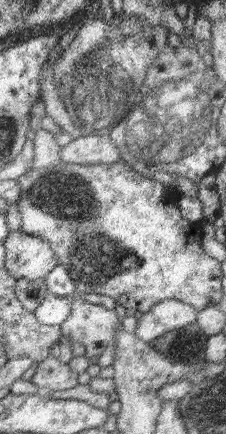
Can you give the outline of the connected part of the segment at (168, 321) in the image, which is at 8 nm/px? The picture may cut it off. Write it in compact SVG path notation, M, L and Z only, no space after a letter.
M168 299L159 302L144 313L137 321L135 330L143 341L152 342L162 335L181 327L190 326L198 321L198 310L188 303L178 299Z

